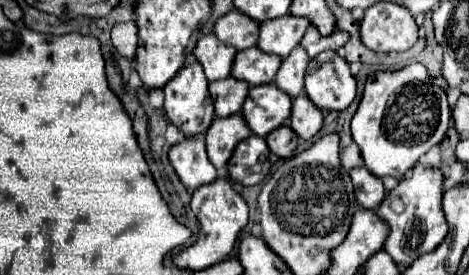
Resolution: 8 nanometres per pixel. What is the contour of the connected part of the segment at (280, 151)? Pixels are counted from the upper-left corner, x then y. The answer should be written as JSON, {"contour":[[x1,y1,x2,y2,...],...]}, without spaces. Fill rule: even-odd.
{"contour":[[279,126,271,134,267,134,265,140,267,140,271,152,279,158,289,158,293,154,293,150,297,148,297,136,289,126]]}

